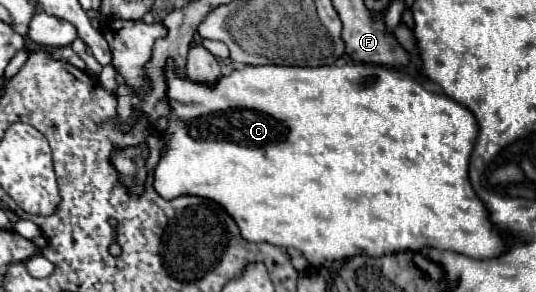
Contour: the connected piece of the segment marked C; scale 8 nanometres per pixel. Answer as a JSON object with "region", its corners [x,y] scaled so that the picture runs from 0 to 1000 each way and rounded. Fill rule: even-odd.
{"region":[[[312,202],[312,346],[319,366],[315,435],[304,455],[308,503],[304,531],[285,586],[285,640],[304,682],[330,682],[334,668],[371,668],[379,682],[394,682],[409,695],[442,764],[453,818],[476,832],[506,832],[521,846],[547,846],[565,866],[565,880],[595,914],[606,894],[647,887],[659,873],[692,873],[707,880],[718,866],[741,860],[785,860],[793,839],[808,839],[815,853],[838,853],[886,887],[912,887],[935,873],[942,860],[942,818],[916,771],[909,723],[894,675],[886,668],[871,572],[875,538],[890,476],[890,414],[871,380],[871,366],[849,353],[834,325],[804,318],[789,305],[778,277],[771,277],[759,250],[707,229],[692,216],[659,216],[659,223],[603,223],[603,229],[535,229],[535,223],[461,223],[453,236],[438,236],[427,257],[412,257],[397,291],[394,284],[364,284],[349,264],[338,264],[326,229],[319,229],[319,202]],[[368,408],[371,414],[371,476],[360,476],[349,449],[349,428]]]}

